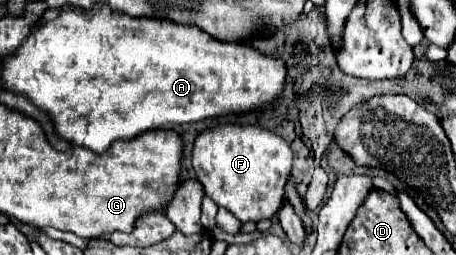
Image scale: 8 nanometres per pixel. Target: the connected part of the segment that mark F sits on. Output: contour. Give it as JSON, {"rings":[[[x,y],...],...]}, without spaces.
{"rings":[[[222,124],[204,130],[192,152],[192,166],[210,196],[218,206],[230,210],[240,222],[260,222],[272,218],[286,200],[286,182],[292,176],[294,152],[290,144],[274,132],[258,126]]]}

